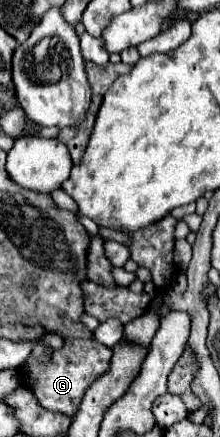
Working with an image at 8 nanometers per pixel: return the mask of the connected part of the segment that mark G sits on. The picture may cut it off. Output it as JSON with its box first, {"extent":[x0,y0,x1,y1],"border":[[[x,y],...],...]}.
{"extent":[27,339,113,417],"border":[[[65,339],[65,347],[59,351],[55,349],[51,353],[51,361],[47,361],[45,365],[39,365],[33,359],[27,359],[27,365],[31,365],[29,375],[33,375],[39,381],[39,385],[33,387],[33,395],[45,409],[73,417],[91,381],[107,373],[107,369],[111,367],[111,355],[113,353],[109,347],[93,339]]]}

